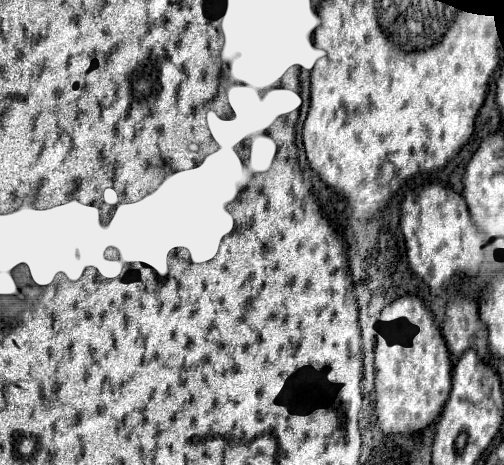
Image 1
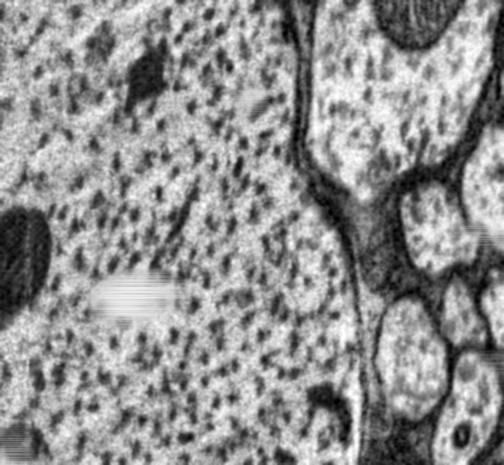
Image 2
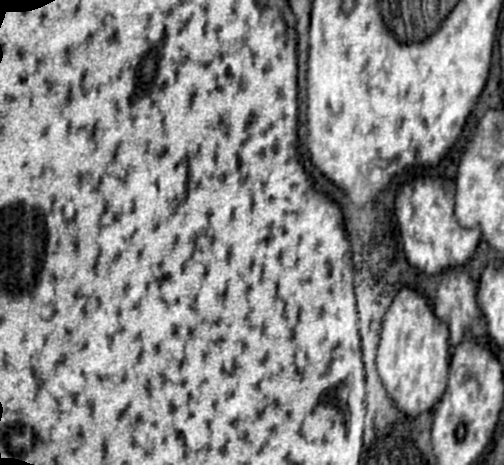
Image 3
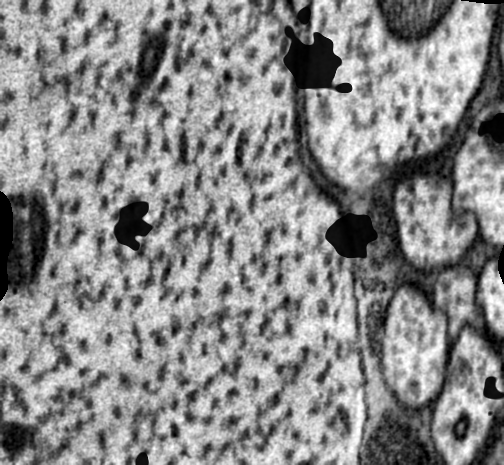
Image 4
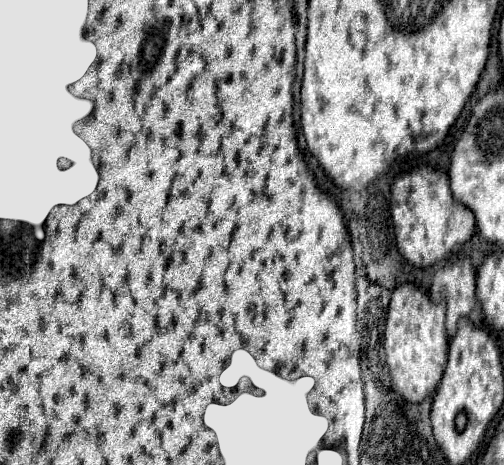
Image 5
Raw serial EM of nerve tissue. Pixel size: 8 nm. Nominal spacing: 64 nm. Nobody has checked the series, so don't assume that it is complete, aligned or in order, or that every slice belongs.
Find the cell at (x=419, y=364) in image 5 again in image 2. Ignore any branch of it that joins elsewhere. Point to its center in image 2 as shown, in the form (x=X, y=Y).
(x=413, y=361)

